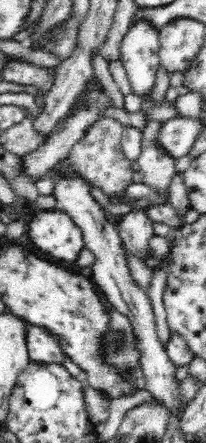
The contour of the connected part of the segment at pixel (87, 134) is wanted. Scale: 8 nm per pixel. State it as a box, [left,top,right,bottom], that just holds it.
[51,119,133,197]

